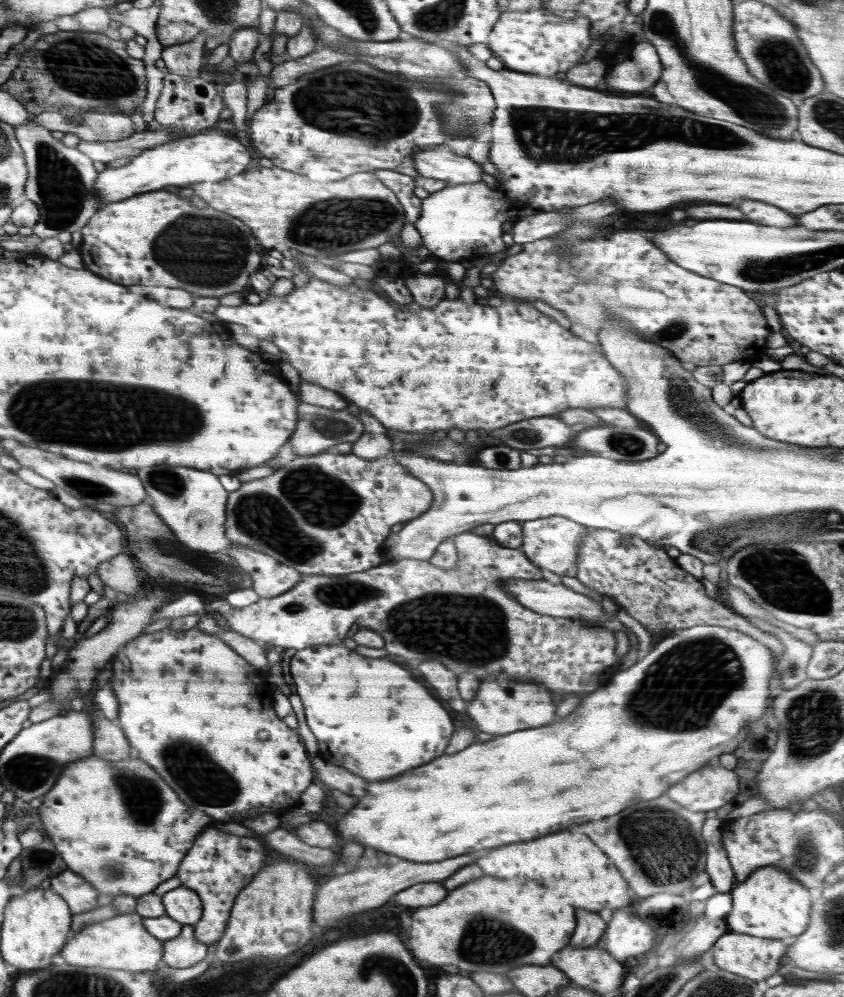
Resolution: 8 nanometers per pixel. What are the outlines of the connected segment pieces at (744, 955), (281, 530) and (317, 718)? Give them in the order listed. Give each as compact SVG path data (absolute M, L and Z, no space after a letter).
M730 930L720 936L712 946L712 956L716 966L722 970L743 976L753 981L766 980L782 966L781 958L785 956L788 946L796 940L796 937L786 939L758 939L756 937L740 934Z
M331 449L315 455L298 456L298 458L294 458L291 462L281 466L278 472L274 472L272 476L243 482L234 492L229 493L225 508L225 535L231 543L272 556L278 562L295 568L302 575L342 576L354 572L364 572L385 562L383 560L383 544L386 543L388 536L391 535L392 526L394 524L407 523L418 518L430 508L432 501L433 494L428 486L415 476L412 476L401 464L390 463L385 458L366 460L356 456L354 453L343 454Z
M343 643L340 645L318 645L315 647L304 648L296 652L290 661L291 676L296 683L296 694L300 696L303 706L305 708L306 722L310 730L314 733L316 740L318 740L318 752L324 760L328 760L330 764L336 764L336 766L342 766L350 772L354 772L356 776L364 778L364 780L386 780L386 778L392 778L392 776L398 776L410 768L416 768L416 766L422 766L422 764L428 764L430 760L438 758L444 754L444 748L448 746L448 740L454 732L454 724L452 724L452 718L448 716L448 712L440 706L440 702L436 702L430 692L426 688L422 688L420 682L416 682L412 678L412 674L408 670L404 670L402 666L398 666L395 662L384 660L384 658L366 658L366 656L360 656L359 653L353 650L349 650Z

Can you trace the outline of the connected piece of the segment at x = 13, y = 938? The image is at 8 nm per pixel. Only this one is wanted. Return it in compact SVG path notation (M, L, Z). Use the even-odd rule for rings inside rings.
M49 885L38 886L26 892L16 892L7 904L3 919L3 959L17 974L31 974L50 967L52 956L62 951L72 927L70 905Z

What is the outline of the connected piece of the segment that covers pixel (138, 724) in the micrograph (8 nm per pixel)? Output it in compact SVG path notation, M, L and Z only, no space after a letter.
M196 627L184 632L165 629L132 639L131 643L118 650L118 655L112 660L111 682L112 691L116 693L116 698L120 703L120 714L116 719L120 720L124 734L128 737L131 746L134 746L132 748L134 754L146 760L146 764L150 764L164 778L164 782L178 794L184 804L211 816L216 823L237 820L234 814L242 814L248 808L250 808L249 817L256 818L266 812L280 812L290 806L298 806L300 792L304 792L313 783L311 759L298 731L283 723L283 720L275 713L273 702L266 702L266 700L272 700L274 688L267 682L265 671L255 669L242 656L232 651L232 648L224 644L219 637L219 632L206 634Z

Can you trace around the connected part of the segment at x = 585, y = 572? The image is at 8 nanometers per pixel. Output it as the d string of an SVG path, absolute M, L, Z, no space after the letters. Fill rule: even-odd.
M588 529L579 544L575 577L608 596L628 615L650 633L651 636L668 636L697 625L715 625L738 630L768 646L771 652L780 654L784 645L775 636L764 634L752 626L746 618L734 614L734 610L710 598L705 586L696 577L679 567L676 559L666 554L667 548L646 542L638 535L632 536L630 545L624 546L621 534L608 529Z

